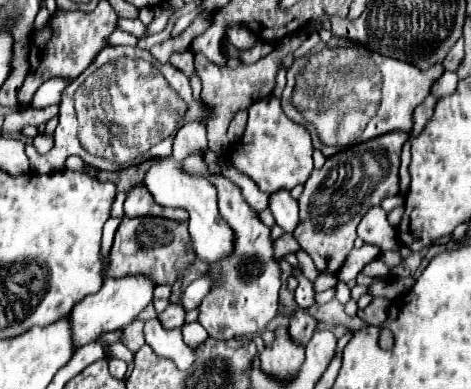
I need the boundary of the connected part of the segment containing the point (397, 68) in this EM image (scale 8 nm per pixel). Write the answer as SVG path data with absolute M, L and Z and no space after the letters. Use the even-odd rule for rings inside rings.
M372 54L372 60L376 62L376 66L378 66L378 70L382 72L382 78L384 78L380 106L386 106L386 132L394 132L394 130L408 132L412 128L412 112L414 112L414 108L420 102L424 102L424 98L430 92L430 86L444 72L444 66L434 64L428 70L420 70L416 66L410 66L408 62L386 58L386 56L380 56L380 54Z

